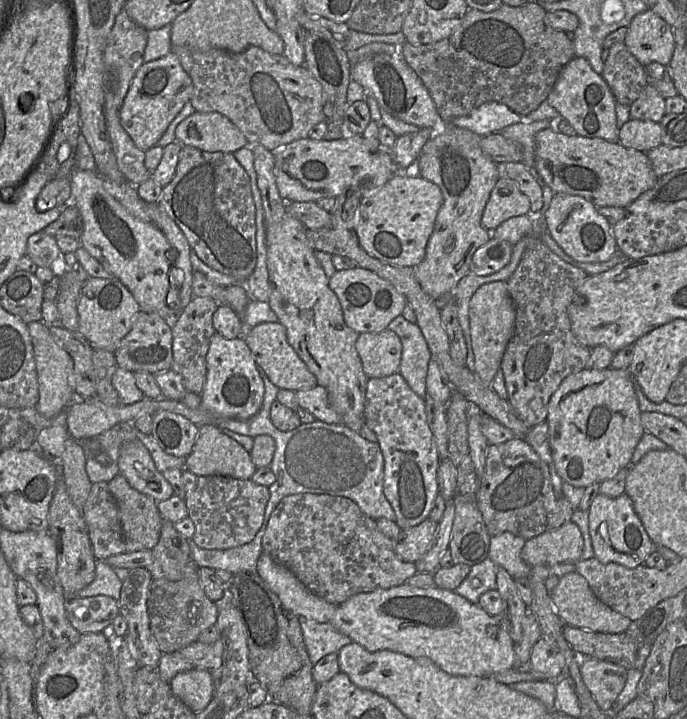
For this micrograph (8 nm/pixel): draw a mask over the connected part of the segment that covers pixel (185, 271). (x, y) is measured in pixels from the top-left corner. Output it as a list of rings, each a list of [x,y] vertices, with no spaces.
[[[147,203],[148,215],[167,238],[170,249],[170,288],[166,302],[175,313],[181,313],[192,300],[193,268],[190,260],[191,247],[176,222],[157,203]]]

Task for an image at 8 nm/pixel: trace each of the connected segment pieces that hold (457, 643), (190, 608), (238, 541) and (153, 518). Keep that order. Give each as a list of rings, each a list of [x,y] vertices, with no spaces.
[[[402,584],[358,593],[337,606],[329,623],[369,652],[389,650],[412,658],[428,658],[444,672],[454,676],[488,677],[516,667],[514,642],[501,617],[490,615],[453,591],[438,587],[422,589]]]
[[[193,558],[187,564],[182,579],[169,581],[152,580],[147,602],[150,629],[161,652],[172,653],[197,641],[199,634],[217,621],[215,602],[207,598],[198,578],[198,569]]]
[[[182,470],[187,515],[194,523],[192,540],[204,549],[228,549],[250,542],[260,529],[270,497],[269,488],[251,479],[199,476]]]
[[[121,474],[108,482],[108,489],[118,507],[127,552],[152,550],[162,525],[158,502],[132,488]]]

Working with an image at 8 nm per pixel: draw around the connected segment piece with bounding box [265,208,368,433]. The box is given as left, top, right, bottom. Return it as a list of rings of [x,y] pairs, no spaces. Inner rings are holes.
[[[288,208],[277,223],[265,223],[267,269],[270,283],[269,305],[276,313],[278,322],[286,328],[289,344],[314,374],[318,385],[327,390],[329,403],[340,416],[342,424],[359,433],[365,424],[364,407],[368,381],[356,350],[359,333],[346,325],[340,301],[329,287],[330,278],[326,276],[319,264],[316,251],[307,239],[306,230],[306,227],[289,213]]]

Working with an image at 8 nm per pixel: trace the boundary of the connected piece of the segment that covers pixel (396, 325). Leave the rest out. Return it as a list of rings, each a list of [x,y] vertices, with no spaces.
[[[402,315],[393,319],[387,329],[396,333],[402,343],[402,355],[399,366],[400,374],[408,383],[409,387],[424,400],[427,394],[426,376],[428,363],[431,360],[431,352],[422,331],[417,324],[407,321]]]

